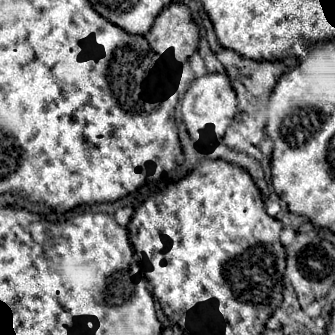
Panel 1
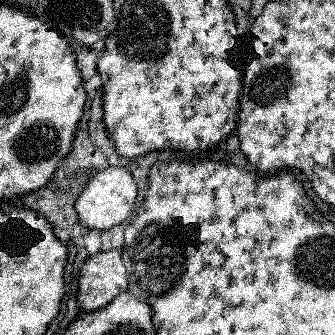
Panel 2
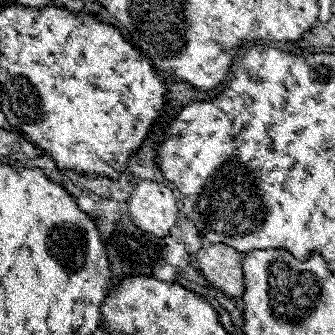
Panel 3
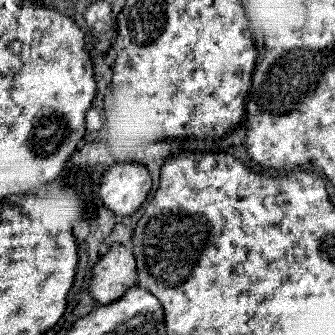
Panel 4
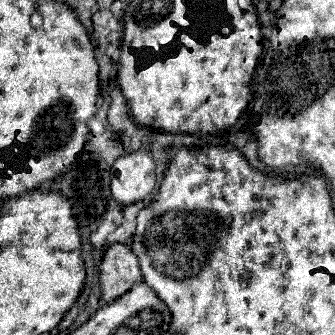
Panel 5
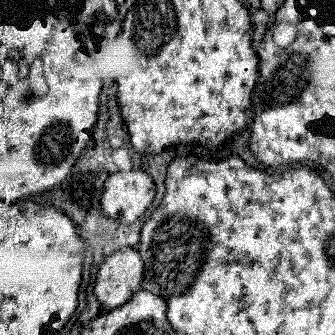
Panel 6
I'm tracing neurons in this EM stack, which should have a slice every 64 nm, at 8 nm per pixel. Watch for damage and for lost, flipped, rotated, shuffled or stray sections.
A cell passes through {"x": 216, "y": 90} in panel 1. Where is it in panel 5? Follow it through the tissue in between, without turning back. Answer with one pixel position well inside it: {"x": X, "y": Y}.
{"x": 132, "y": 177}

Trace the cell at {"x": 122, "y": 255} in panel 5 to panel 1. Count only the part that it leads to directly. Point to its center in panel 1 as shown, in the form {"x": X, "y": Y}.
{"x": 173, "y": 34}

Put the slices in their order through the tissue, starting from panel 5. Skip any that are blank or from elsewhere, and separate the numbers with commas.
5, 3, 4, 6, 2, 1

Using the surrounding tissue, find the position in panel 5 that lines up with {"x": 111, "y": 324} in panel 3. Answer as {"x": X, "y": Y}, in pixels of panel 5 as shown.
{"x": 9, "y": 210}

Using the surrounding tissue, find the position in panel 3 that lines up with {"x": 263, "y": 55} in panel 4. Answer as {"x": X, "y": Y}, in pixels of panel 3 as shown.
{"x": 121, "y": 27}

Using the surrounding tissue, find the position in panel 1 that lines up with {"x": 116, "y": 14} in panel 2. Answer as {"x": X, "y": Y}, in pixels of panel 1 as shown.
{"x": 286, "y": 278}

